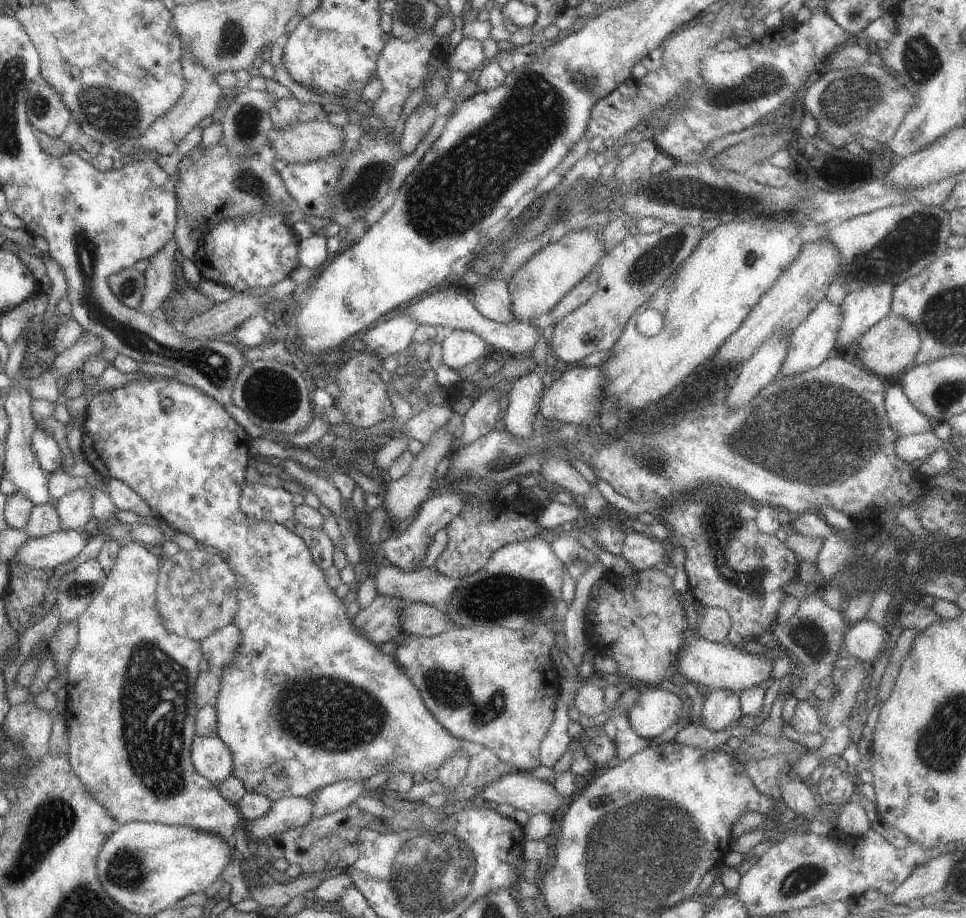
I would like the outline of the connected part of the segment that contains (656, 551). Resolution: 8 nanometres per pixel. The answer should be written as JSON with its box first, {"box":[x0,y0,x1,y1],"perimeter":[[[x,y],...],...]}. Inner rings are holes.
{"box":[621,532,669,572],"perimeter":[[[631,532],[625,536],[623,540],[623,550],[621,556],[637,568],[637,572],[643,570],[651,570],[657,562],[667,560],[669,554],[669,546],[667,542],[655,540],[655,538],[647,538],[643,532]]]}

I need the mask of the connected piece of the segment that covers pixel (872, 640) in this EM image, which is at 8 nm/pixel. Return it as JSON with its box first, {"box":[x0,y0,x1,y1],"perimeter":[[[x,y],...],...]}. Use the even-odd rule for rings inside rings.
{"box":[843,618,887,662],"perimeter":[[[865,618],[853,626],[847,628],[843,634],[843,654],[853,656],[861,662],[875,660],[885,652],[887,646],[887,632],[875,624],[867,622]]]}

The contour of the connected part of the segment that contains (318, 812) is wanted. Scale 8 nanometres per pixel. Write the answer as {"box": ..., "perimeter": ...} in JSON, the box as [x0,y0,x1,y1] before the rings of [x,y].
{"box":[313,778,367,818],"perimeter":[[[347,778],[331,786],[325,786],[315,798],[313,818],[321,818],[323,814],[333,814],[337,810],[343,810],[359,796],[365,796],[365,788],[363,788],[365,782],[367,780],[363,778]]]}

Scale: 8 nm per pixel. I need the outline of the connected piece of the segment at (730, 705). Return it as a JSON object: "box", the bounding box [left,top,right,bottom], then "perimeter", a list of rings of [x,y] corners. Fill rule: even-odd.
{"box":[695,690,743,732],"perimeter":[[[711,690],[711,692],[705,692],[701,720],[695,726],[703,726],[713,732],[723,732],[723,730],[729,730],[731,726],[737,726],[737,720],[741,716],[743,712],[739,706],[739,692]]]}

